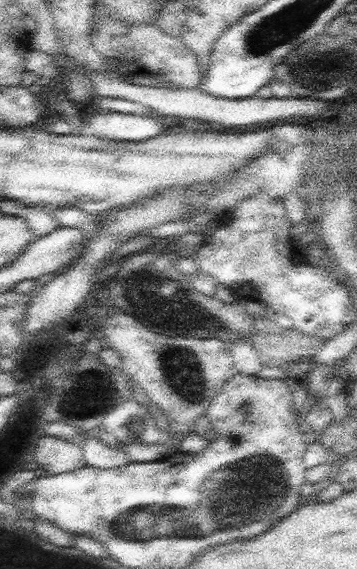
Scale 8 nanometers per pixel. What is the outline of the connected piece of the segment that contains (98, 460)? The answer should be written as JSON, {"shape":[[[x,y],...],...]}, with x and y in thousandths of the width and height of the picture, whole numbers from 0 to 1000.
{"shape":[[[244,770],[230,775],[232,798],[244,819],[286,826],[347,821],[364,812],[364,801],[328,787],[297,784],[280,770]]]}

